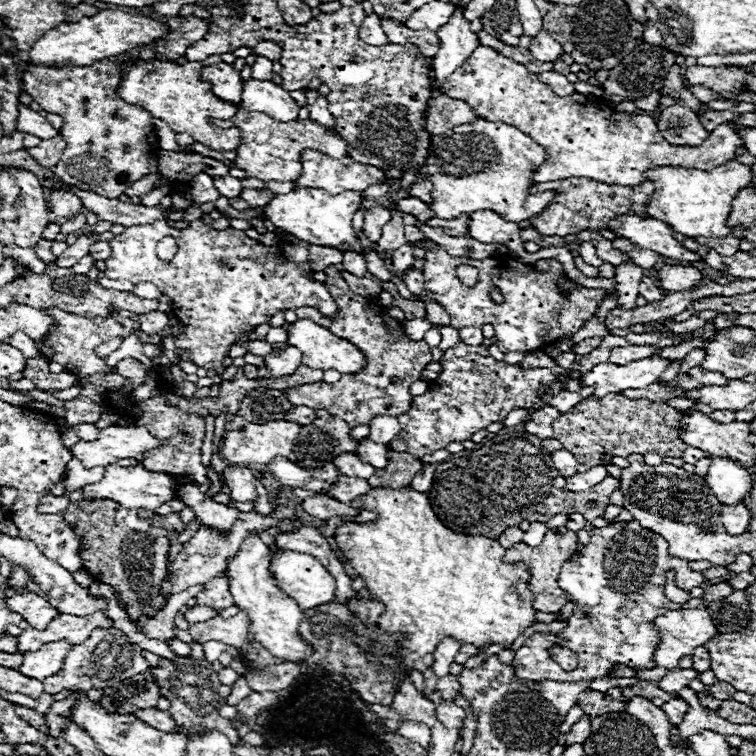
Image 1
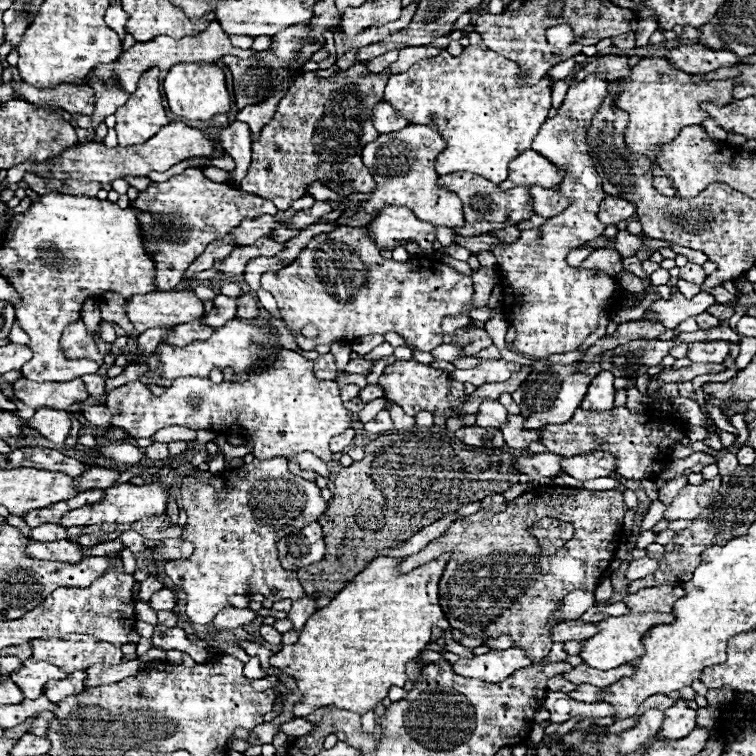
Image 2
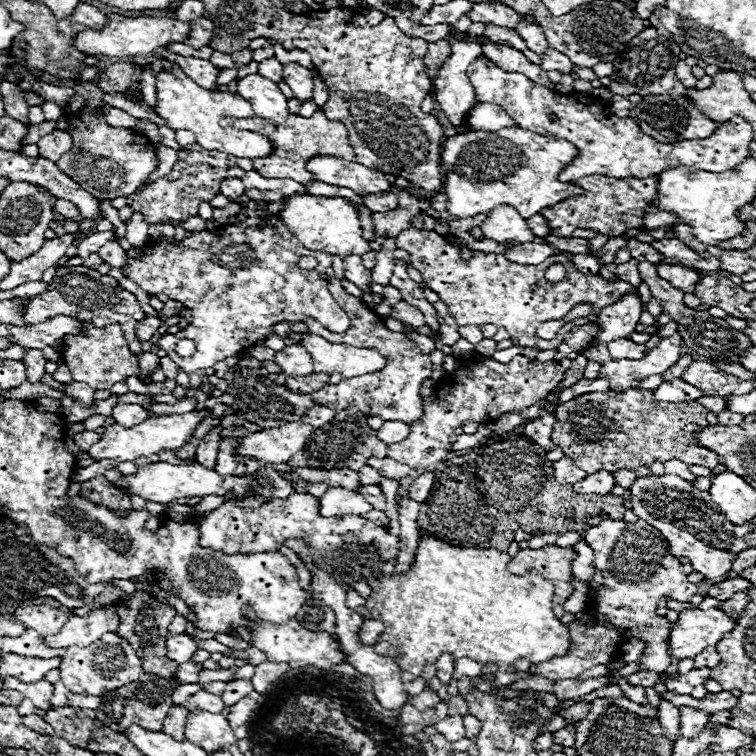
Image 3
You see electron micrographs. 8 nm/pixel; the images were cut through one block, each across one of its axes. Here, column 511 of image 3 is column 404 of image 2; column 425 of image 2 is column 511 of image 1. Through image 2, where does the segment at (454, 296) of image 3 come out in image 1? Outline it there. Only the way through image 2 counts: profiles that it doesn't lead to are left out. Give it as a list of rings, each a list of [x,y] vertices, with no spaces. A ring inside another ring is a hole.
[[[444,246],[426,250],[424,260],[426,262],[422,274],[426,290],[440,294],[438,302],[448,312],[450,326],[460,330],[466,326],[480,328],[484,324],[492,324],[496,330],[496,338],[510,352],[516,350],[532,352],[548,346],[550,342],[560,340],[562,336],[572,338],[588,320],[596,316],[596,310],[606,296],[606,292],[600,288],[584,288],[584,286],[576,286],[568,296],[562,296],[558,290],[558,280],[564,276],[564,266],[554,258],[546,260],[550,272],[538,272],[536,268],[512,258],[472,260],[464,256],[450,256],[444,250]],[[460,264],[468,264],[478,270],[478,282],[470,290],[456,276],[456,268]],[[492,288],[500,290],[504,298],[500,304],[492,302],[490,298]]]

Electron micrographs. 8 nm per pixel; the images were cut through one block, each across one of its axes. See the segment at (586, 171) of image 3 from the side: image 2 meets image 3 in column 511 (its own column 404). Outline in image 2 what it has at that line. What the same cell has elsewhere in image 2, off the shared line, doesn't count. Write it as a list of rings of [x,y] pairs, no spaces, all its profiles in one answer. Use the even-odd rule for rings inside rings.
[[[476,44],[466,46],[460,56],[450,56],[446,50],[442,50],[434,58],[416,62],[408,72],[392,74],[384,92],[384,102],[392,104],[400,116],[408,118],[410,124],[426,124],[444,136],[446,150],[436,158],[436,172],[440,176],[466,170],[480,174],[494,184],[500,184],[508,176],[508,162],[532,146],[534,136],[538,134],[540,126],[548,118],[548,110],[552,108],[554,80],[550,76],[542,76],[534,86],[520,84],[522,80],[524,76],[520,74],[516,62],[506,60],[482,44]]]

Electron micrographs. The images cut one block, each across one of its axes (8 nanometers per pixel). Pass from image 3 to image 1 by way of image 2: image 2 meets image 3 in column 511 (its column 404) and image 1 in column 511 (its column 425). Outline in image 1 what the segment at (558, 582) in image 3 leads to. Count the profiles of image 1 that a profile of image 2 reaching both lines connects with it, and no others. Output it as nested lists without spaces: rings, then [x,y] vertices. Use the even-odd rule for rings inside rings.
[[[562,526],[562,528],[550,528],[540,546],[528,546],[528,544],[520,542],[520,544],[514,544],[514,548],[506,550],[506,554],[504,554],[506,562],[524,562],[524,564],[528,564],[530,590],[534,592],[534,608],[536,610],[540,610],[540,612],[558,612],[568,602],[566,592],[562,592],[560,586],[558,586],[558,576],[560,576],[562,564],[576,552],[576,546],[578,546],[576,532]]]

